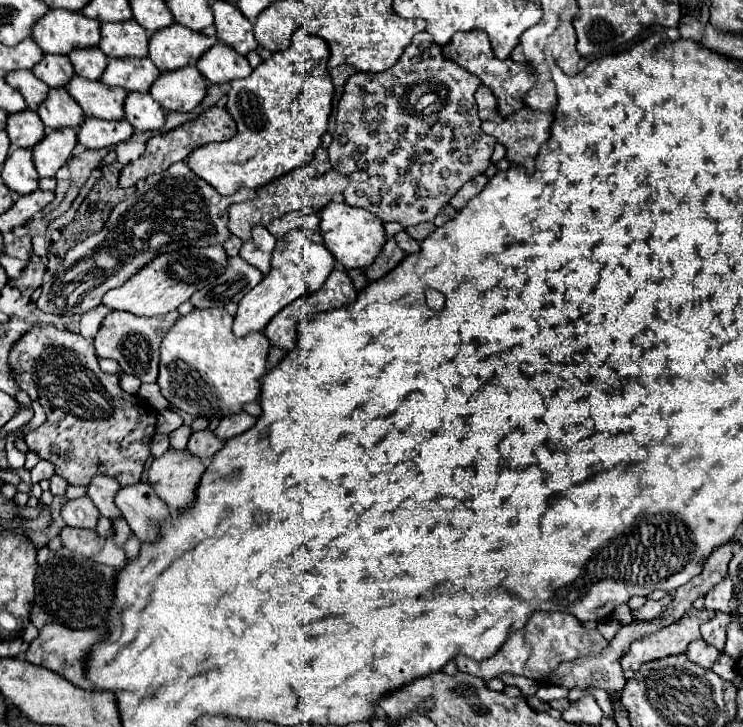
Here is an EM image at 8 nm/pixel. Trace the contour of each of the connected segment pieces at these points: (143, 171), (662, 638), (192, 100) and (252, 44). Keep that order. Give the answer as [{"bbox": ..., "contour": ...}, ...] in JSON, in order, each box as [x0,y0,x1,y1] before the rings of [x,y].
[{"bbox":[121,107,235,189],"contour":[[[211,107],[207,109],[205,113],[201,113],[195,121],[191,123],[185,123],[173,131],[167,131],[167,133],[159,133],[155,137],[151,137],[147,141],[147,149],[145,153],[123,167],[121,171],[121,187],[127,189],[127,187],[133,187],[137,181],[141,179],[147,179],[149,175],[155,175],[155,173],[163,173],[167,167],[171,167],[173,163],[177,161],[185,161],[187,155],[195,149],[195,147],[201,147],[201,145],[207,145],[207,143],[213,143],[213,141],[227,141],[235,135],[235,121],[233,117],[227,113],[227,109],[221,109],[221,107]]]},{"bbox":[621,609,715,671],"contour":[[[689,609],[681,621],[667,625],[655,631],[653,635],[647,635],[645,639],[637,639],[635,643],[631,643],[629,653],[621,659],[621,667],[637,671],[647,661],[685,653],[687,645],[701,637],[699,627],[713,615],[715,611],[709,609],[701,609],[701,611]]]},{"bbox":[149,67,207,111],"contour":[[[197,67],[161,73],[149,91],[167,111],[193,111],[207,93],[207,81]]]},{"bbox":[211,1,257,55],"contour":[[[213,1],[211,11],[215,15],[215,27],[217,27],[219,41],[227,43],[241,55],[247,55],[257,49],[257,41],[253,37],[253,25],[237,9],[235,3]]]}]

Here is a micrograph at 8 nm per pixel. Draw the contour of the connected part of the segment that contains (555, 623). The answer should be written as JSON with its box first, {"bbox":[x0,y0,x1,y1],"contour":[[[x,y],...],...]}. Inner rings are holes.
{"bbox":[453,611,609,683],"contour":[[[535,611],[531,619],[525,623],[523,629],[509,633],[503,647],[497,651],[497,655],[475,661],[465,655],[457,655],[453,661],[459,667],[459,671],[481,677],[485,681],[501,675],[501,673],[513,673],[513,675],[525,675],[537,683],[547,683],[547,677],[555,667],[563,661],[575,661],[583,655],[601,653],[609,643],[603,639],[599,631],[585,629],[579,619],[567,613],[549,613],[549,611]]]}

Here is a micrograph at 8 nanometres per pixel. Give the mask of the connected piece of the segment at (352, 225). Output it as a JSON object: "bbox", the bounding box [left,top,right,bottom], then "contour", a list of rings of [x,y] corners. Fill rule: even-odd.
{"bbox":[319,203,387,269],"contour":[[[329,203],[327,207],[323,207],[319,233],[325,239],[325,247],[333,253],[333,257],[343,269],[369,267],[383,249],[383,243],[387,241],[383,221],[377,215],[363,211],[359,207],[351,207],[347,203]]]}

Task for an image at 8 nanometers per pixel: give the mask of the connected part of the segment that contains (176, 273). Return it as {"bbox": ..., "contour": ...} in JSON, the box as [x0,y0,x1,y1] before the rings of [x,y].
{"bbox":[103,245,227,317],"contour":[[[211,245],[203,249],[191,247],[183,251],[165,253],[153,259],[137,275],[133,275],[123,287],[111,289],[103,297],[103,305],[115,311],[129,311],[133,315],[143,315],[143,317],[165,315],[177,309],[183,301],[187,301],[195,291],[207,287],[207,283],[211,283],[215,277],[223,275],[225,269],[227,269],[227,253],[223,245]]]}

